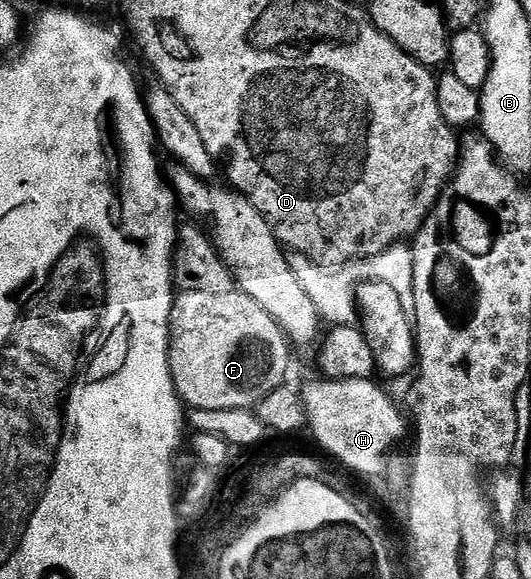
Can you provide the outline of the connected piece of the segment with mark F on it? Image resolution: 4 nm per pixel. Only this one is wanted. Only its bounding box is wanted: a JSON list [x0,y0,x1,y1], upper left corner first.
[170,291,292,410]

